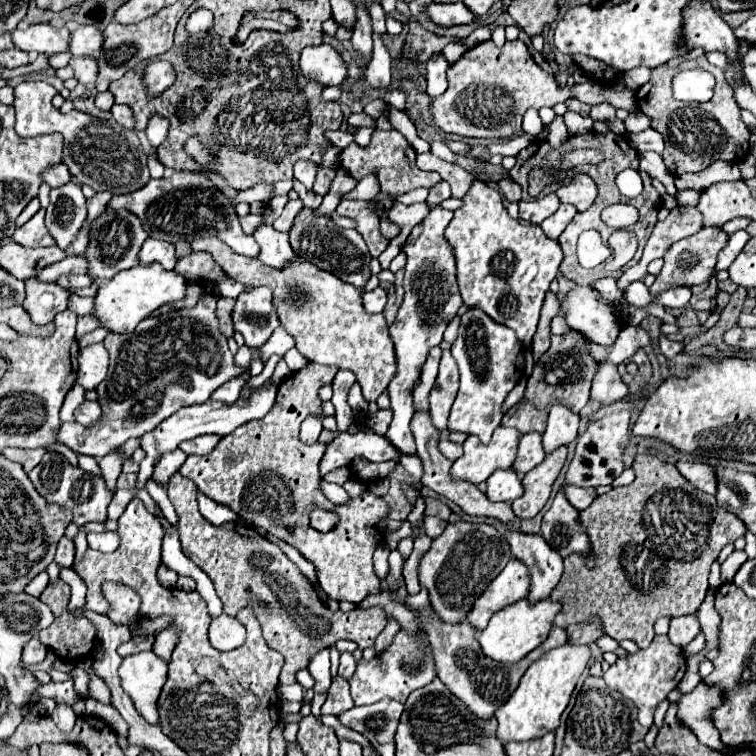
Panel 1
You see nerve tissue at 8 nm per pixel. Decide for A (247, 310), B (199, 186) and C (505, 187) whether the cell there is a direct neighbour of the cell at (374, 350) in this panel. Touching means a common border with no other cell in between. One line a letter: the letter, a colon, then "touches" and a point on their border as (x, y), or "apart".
A: touches (272, 300)
B: touches (226, 244)
C: apart

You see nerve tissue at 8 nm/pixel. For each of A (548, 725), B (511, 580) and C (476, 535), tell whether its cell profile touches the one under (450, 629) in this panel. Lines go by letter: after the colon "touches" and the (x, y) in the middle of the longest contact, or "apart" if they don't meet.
A: touches (524, 673)
B: touches (471, 626)
C: touches (434, 609)

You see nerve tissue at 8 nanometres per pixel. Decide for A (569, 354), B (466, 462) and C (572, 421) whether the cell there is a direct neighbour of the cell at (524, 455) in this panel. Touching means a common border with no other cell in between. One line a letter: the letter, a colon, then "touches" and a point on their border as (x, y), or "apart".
A: touches (531, 432)
B: touches (516, 452)
C: touches (542, 444)

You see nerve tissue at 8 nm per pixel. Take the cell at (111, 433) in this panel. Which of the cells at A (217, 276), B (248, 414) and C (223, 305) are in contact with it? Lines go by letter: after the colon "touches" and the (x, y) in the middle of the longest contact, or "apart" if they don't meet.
A: touches (211, 281)
B: touches (172, 415)
C: touches (218, 319)

